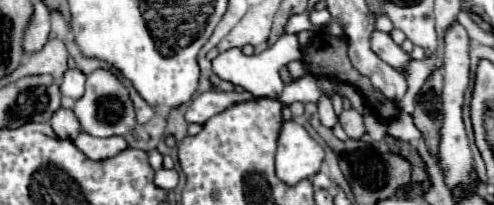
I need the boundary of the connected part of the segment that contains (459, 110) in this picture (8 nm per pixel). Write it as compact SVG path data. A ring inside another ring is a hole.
M455 24L447 30L445 36L445 52L443 52L443 130L441 130L441 144L439 144L439 156L441 156L441 168L445 172L445 184L449 188L453 186L469 186L471 170L473 170L473 156L463 124L463 100L467 86L471 82L469 74L469 36L461 24Z

